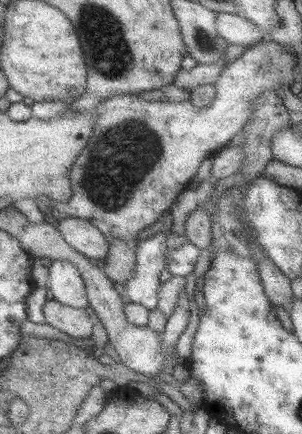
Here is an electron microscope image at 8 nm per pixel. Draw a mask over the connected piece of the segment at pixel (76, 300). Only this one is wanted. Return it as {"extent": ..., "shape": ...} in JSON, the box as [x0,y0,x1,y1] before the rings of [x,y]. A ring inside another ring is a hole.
{"extent":[50,260,89,308],"shape":[[[53,260],[50,264],[50,291],[54,299],[73,308],[89,308],[86,280],[70,260]]]}

